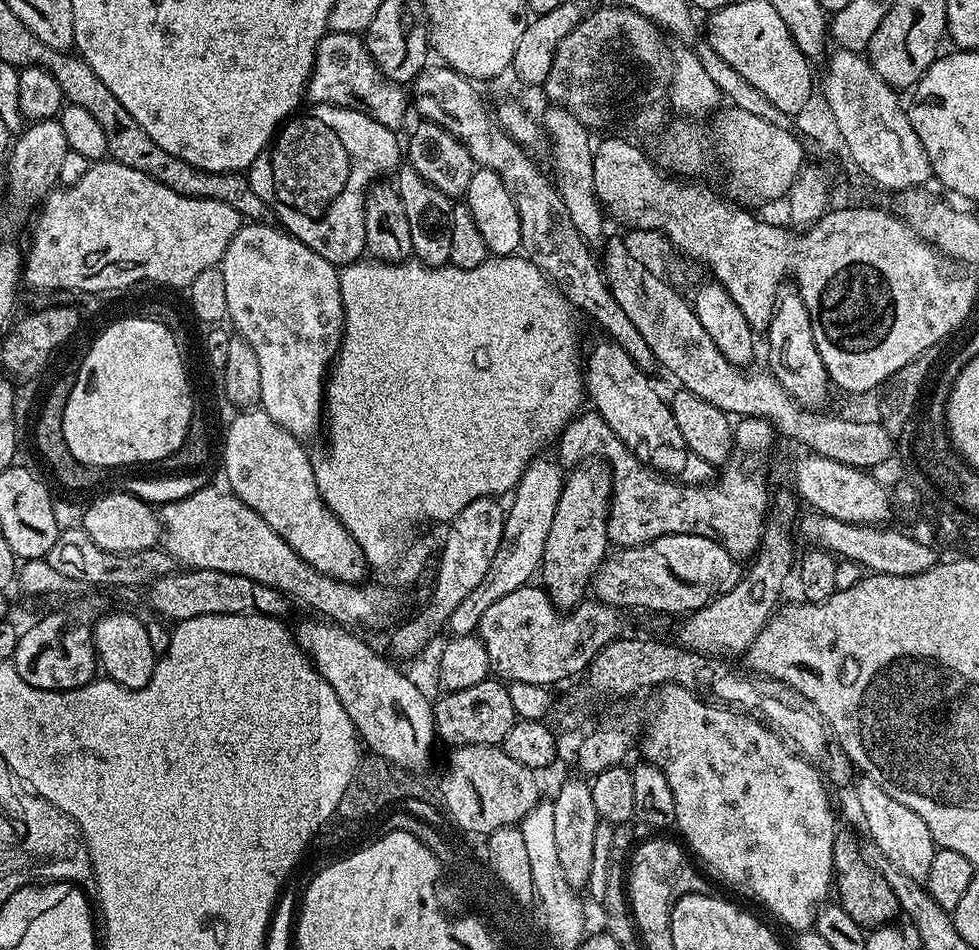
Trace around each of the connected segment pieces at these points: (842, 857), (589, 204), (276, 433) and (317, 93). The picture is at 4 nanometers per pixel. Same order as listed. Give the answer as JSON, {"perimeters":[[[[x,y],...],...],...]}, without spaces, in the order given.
{"perimeters":[[[[837,831],[834,838],[834,862],[832,863],[834,873],[834,892],[838,897],[838,902],[858,922],[865,930],[873,928],[883,928],[891,925],[895,916],[900,912],[900,903],[890,886],[886,882],[883,871],[879,867],[875,868],[870,861],[864,857],[864,852],[860,849],[860,840],[852,832]]],[[[551,105],[542,116],[542,126],[545,135],[551,139],[550,148],[555,161],[556,176],[554,183],[562,202],[565,203],[569,216],[578,234],[587,242],[594,242],[604,232],[606,213],[596,196],[593,186],[594,144],[590,142],[591,133],[569,111],[556,105]]],[[[253,406],[247,410],[240,410],[235,413],[237,416],[233,418],[232,425],[228,428],[228,433],[224,436],[224,476],[228,479],[227,487],[232,495],[238,497],[246,506],[250,506],[250,510],[254,510],[266,522],[266,526],[270,526],[270,530],[274,530],[279,536],[290,545],[293,550],[300,555],[301,560],[318,570],[324,572],[334,580],[340,580],[343,584],[359,585],[365,579],[364,571],[370,568],[367,560],[364,559],[362,550],[358,546],[358,542],[350,535],[340,523],[340,518],[334,515],[324,504],[324,499],[320,496],[320,491],[316,485],[316,470],[314,467],[313,457],[308,457],[308,452],[303,448],[301,441],[297,437],[292,436],[286,430],[282,430],[282,426],[278,426],[278,422],[274,422],[274,418],[270,418],[270,414],[266,414],[264,409],[259,406]]],[[[329,31],[316,47],[316,61],[306,89],[313,105],[333,104],[339,108],[353,108],[365,112],[382,126],[400,130],[410,112],[410,96],[403,87],[387,80],[368,52],[368,46],[357,34]]]]}

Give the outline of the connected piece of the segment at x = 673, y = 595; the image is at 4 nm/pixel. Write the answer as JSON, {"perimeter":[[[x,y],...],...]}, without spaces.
{"perimeter":[[[662,535],[644,545],[615,552],[606,556],[596,569],[590,588],[595,599],[618,610],[630,607],[678,616],[690,614],[715,599],[720,592],[729,592],[742,575],[739,561],[719,541],[704,535]]]}

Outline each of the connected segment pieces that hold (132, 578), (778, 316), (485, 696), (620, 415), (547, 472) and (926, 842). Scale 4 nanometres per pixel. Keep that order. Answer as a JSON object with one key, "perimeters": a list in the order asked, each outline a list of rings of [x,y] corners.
{"perimeters":[[[[82,526],[65,527],[60,536],[50,546],[46,559],[50,566],[73,579],[82,586],[93,584],[96,588],[136,588],[139,584],[148,586],[152,581],[170,575],[174,571],[174,561],[159,547],[147,548],[144,552],[111,552],[90,539]]],[[[795,290],[781,291],[776,297],[776,307],[772,309],[772,321],[766,329],[768,336],[768,372],[783,386],[804,409],[820,410],[828,400],[830,381],[828,371],[818,354],[814,342],[814,326],[810,322],[810,310],[802,302],[800,293]]],[[[496,678],[478,682],[478,686],[466,686],[466,690],[444,692],[435,701],[432,713],[436,723],[436,735],[441,741],[445,740],[448,746],[461,744],[503,745],[506,733],[510,731],[510,726],[514,726],[514,722],[518,718],[514,705],[510,702],[507,687]]],[[[608,338],[602,340],[589,350],[584,368],[584,387],[590,404],[592,400],[591,407],[641,464],[653,472],[681,484],[709,483],[714,476],[714,466],[686,446],[686,438],[682,438],[682,430],[678,430],[678,422],[672,417],[671,403],[656,393],[655,386],[648,381],[649,373],[636,366],[622,346]]],[[[541,454],[531,460],[522,478],[516,483],[511,493],[512,505],[506,508],[504,529],[498,550],[490,562],[489,572],[484,580],[470,590],[468,597],[455,607],[454,614],[447,622],[447,631],[452,636],[471,636],[480,627],[482,614],[498,602],[498,598],[506,598],[506,594],[514,594],[514,590],[525,587],[531,576],[540,571],[542,554],[546,550],[546,534],[550,534],[550,525],[554,523],[554,510],[558,506],[558,498],[564,489],[566,479],[561,465],[555,459],[547,460],[547,455]]],[[[867,778],[858,780],[854,784],[856,800],[860,803],[860,812],[864,815],[865,826],[868,827],[868,836],[876,843],[877,850],[885,856],[883,859],[898,866],[902,874],[910,874],[910,878],[921,882],[927,881],[937,846],[930,830],[926,830],[926,822],[922,822],[922,818],[918,818],[914,810],[902,806],[902,802],[894,802],[894,798],[890,798],[890,794],[886,794],[886,790],[878,786],[878,782]]]]}

